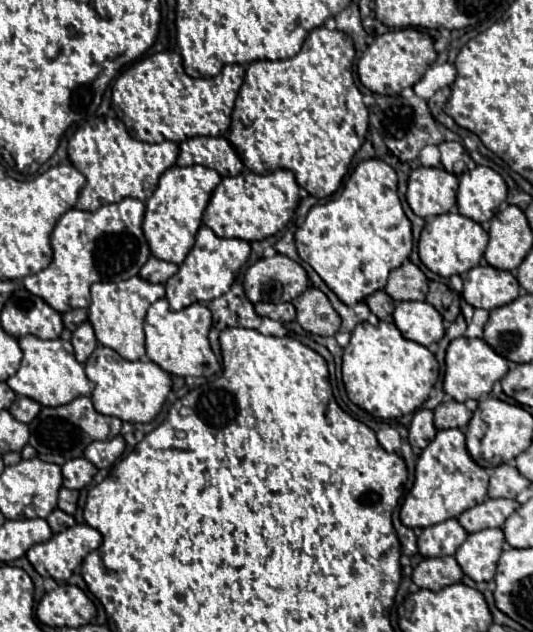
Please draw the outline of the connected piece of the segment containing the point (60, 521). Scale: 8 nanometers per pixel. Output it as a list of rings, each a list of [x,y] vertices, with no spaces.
[[[58,508],[46,518],[46,522],[48,522],[48,526],[52,528],[54,534],[56,534],[56,532],[62,532],[62,530],[66,530],[66,528],[70,528],[70,526],[74,526],[74,518],[72,518],[70,514],[58,510]]]

